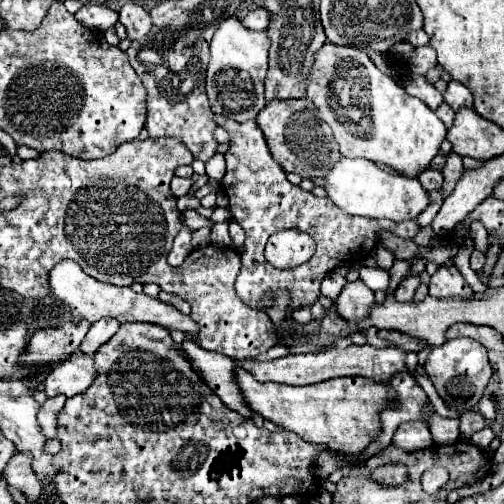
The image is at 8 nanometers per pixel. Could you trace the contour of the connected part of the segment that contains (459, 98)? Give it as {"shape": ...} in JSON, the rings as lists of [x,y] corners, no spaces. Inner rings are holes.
{"shape":[[[452,80],[448,82],[448,88],[444,92],[444,102],[448,102],[454,110],[458,110],[460,106],[472,108],[472,92],[464,84]]]}

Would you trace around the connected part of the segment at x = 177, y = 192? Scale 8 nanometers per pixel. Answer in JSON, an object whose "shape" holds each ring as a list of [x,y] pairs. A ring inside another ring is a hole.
{"shape":[[[178,176],[172,178],[172,194],[174,194],[176,198],[188,194],[190,188],[192,188],[192,178],[178,178]]]}

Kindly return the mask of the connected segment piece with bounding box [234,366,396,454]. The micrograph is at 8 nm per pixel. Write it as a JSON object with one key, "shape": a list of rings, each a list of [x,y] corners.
{"shape":[[[236,366],[234,376],[242,398],[246,398],[246,404],[252,412],[274,422],[276,426],[296,432],[306,442],[326,444],[330,450],[342,454],[360,454],[366,450],[366,446],[380,432],[378,412],[396,398],[396,392],[390,384],[376,384],[368,378],[332,378],[312,386],[288,386],[258,382],[240,366]]]}

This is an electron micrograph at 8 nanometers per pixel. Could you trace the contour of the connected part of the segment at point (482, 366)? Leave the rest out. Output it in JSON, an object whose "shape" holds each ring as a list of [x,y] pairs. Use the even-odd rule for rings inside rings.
{"shape":[[[454,338],[454,340],[446,340],[442,346],[434,346],[426,358],[424,370],[430,376],[436,392],[446,402],[446,406],[458,412],[476,406],[492,376],[492,366],[488,362],[486,348],[472,338]]]}

